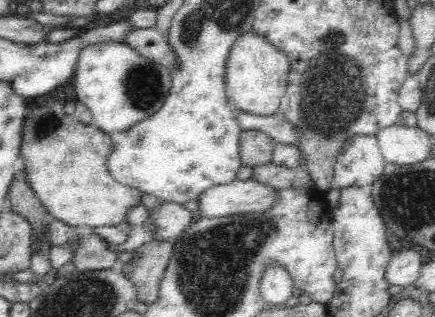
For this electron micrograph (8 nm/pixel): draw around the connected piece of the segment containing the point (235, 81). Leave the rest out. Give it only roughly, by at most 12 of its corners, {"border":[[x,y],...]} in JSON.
{"border":[[254,30],[229,51],[235,109],[271,116],[288,85],[288,56]]}

